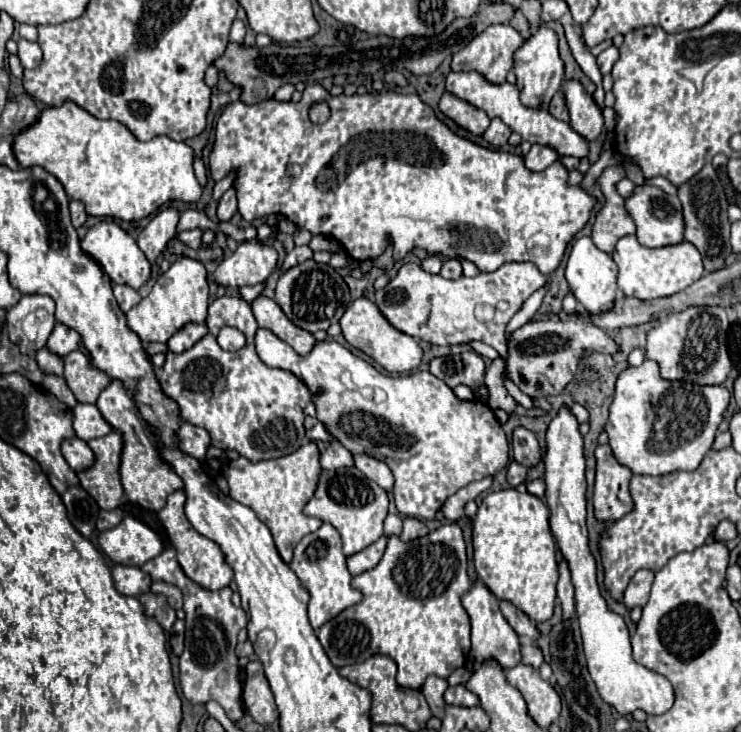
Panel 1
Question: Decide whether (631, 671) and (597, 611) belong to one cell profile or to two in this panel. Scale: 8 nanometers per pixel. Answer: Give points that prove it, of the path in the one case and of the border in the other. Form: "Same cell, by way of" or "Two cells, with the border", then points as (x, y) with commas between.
Same cell, by way of (607, 642)

